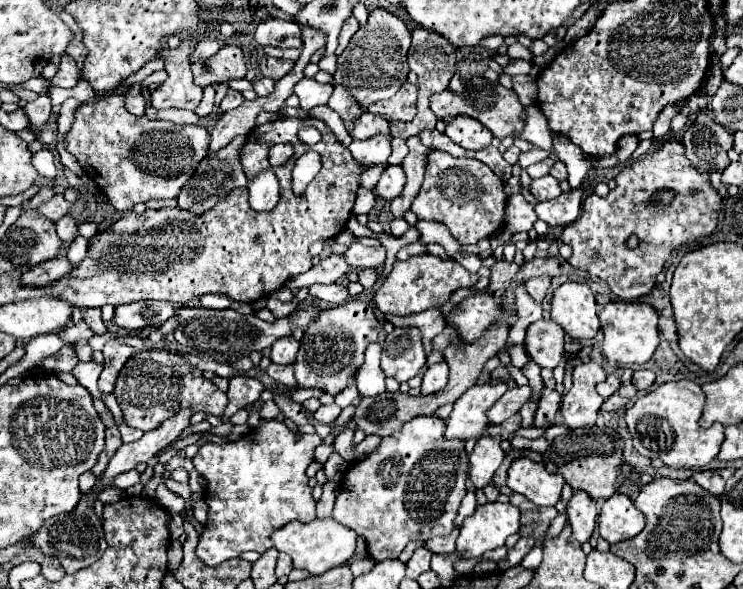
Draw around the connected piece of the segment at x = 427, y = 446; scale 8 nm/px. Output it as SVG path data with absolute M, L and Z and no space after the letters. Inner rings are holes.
M421 415L407 421L401 431L391 437L383 437L379 447L345 473L341 493L333 507L333 519L341 525L361 533L367 541L367 553L373 561L397 559L409 541L433 539L437 535L449 535L461 499L465 497L465 481L469 471L469 459L465 443L457 439L445 439L445 421L437 415Z

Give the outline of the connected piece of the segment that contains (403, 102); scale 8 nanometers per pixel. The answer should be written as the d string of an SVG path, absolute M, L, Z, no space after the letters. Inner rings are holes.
M405 81L391 99L377 101L369 105L367 111L385 117L387 121L411 121L417 111L417 87Z

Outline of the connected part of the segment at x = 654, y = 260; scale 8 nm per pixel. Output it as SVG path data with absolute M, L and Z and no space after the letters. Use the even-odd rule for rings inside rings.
M669 141L659 149L647 153L643 159L635 161L633 165L627 165L623 171L615 175L615 183L617 187L609 191L607 197L597 197L595 193L585 197L579 219L563 229L561 241L571 245L573 255L569 257L569 263L575 269L581 269L589 275L603 279L619 299L633 301L651 293L651 289L655 287L655 277L663 271L665 261L671 257L671 253L677 247L713 233L721 211L721 197L715 189L711 189L709 175L693 169L691 161L685 157L685 149L681 141ZM661 191L673 191L675 193L673 201L667 205L655 205L653 197ZM631 235L639 239L639 245L635 249L627 247L627 239Z

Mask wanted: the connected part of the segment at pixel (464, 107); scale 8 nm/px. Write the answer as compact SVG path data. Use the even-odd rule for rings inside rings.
M473 75L465 79L465 89L463 93L455 93L451 89L445 89L441 93L437 93L435 97L431 97L431 109L439 119L445 117L457 117L457 115L467 115L477 119L479 123L483 123L497 139L505 139L507 135L521 131L523 123L525 123L525 109L519 103L517 95L513 89L505 89L503 85L495 85L491 81L487 81L485 77Z

